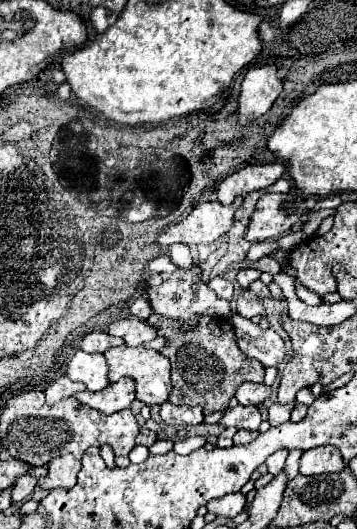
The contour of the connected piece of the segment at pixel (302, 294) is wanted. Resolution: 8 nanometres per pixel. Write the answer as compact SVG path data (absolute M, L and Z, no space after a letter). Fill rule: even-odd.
M298 280L295 281L295 287L298 298L304 303L311 306L319 306L324 303L324 301L322 301L322 299L318 295L311 293Z

